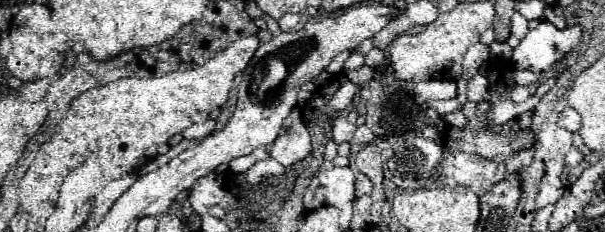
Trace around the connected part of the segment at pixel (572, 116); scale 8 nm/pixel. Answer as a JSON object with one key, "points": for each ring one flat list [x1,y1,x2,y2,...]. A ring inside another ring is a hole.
{"points":[[566,108,566,110,562,112,562,118,564,118,564,124,566,124,566,128,568,128,570,132,580,130,580,114,578,114,576,110]]}

